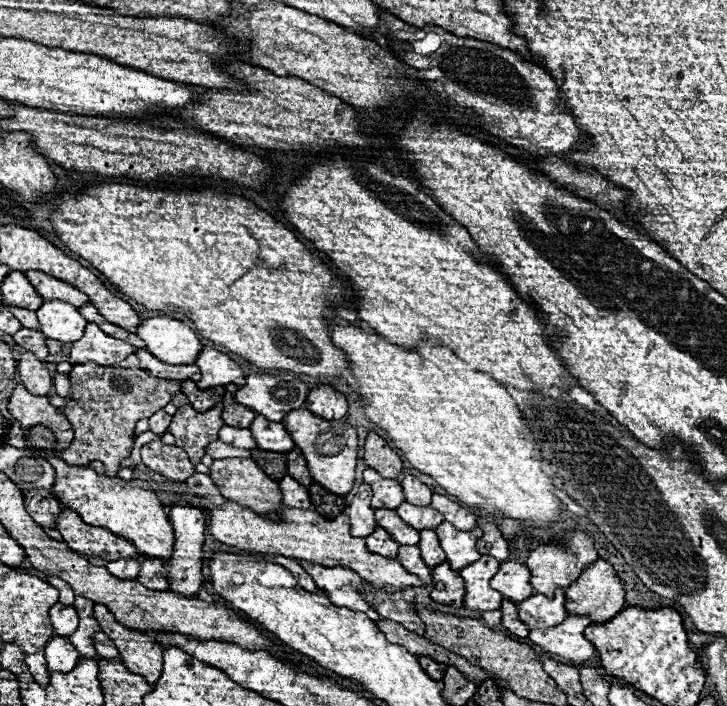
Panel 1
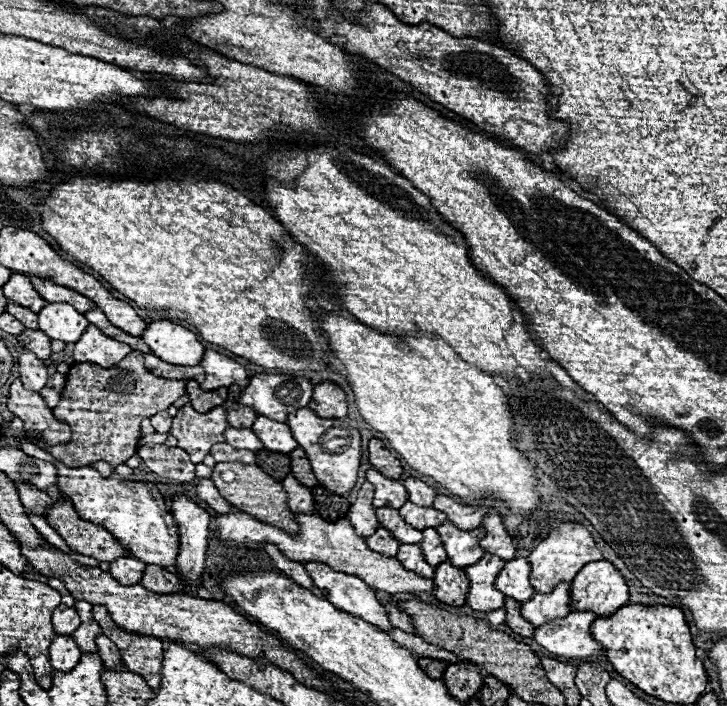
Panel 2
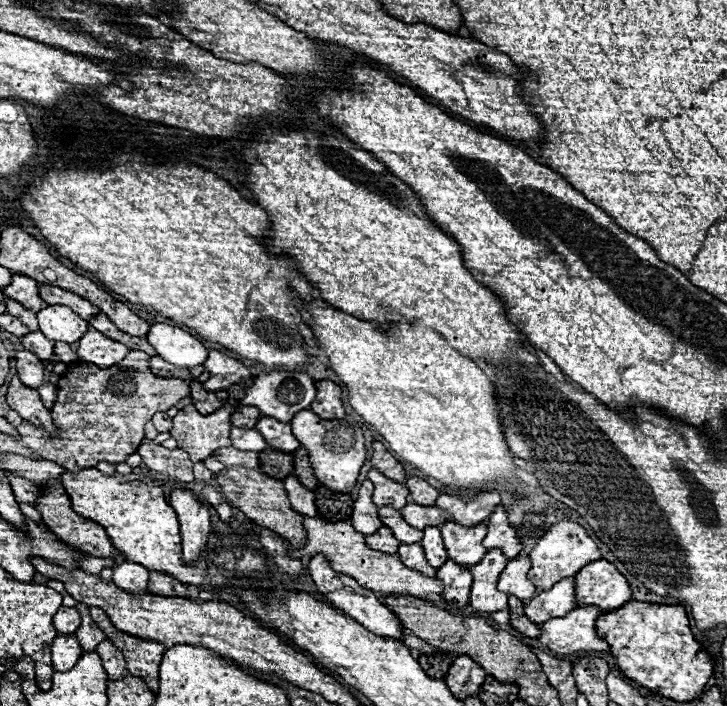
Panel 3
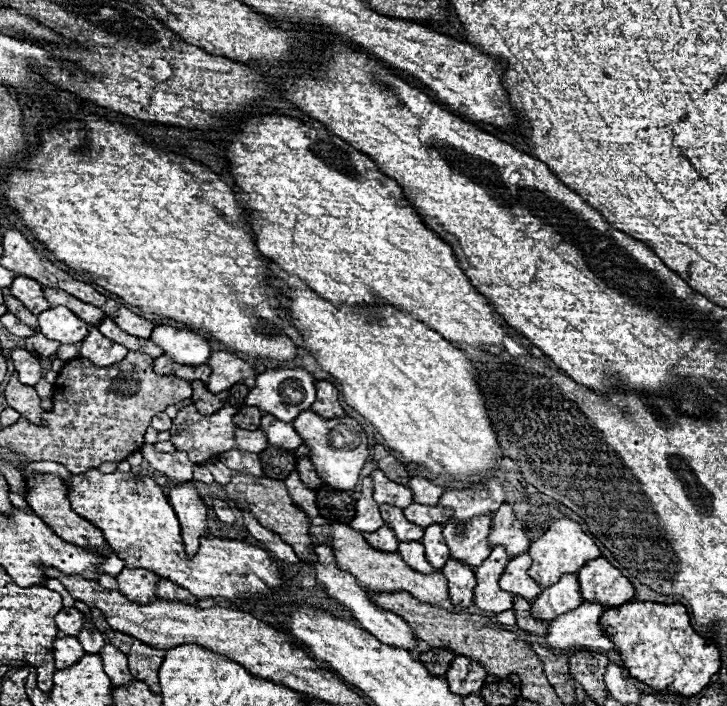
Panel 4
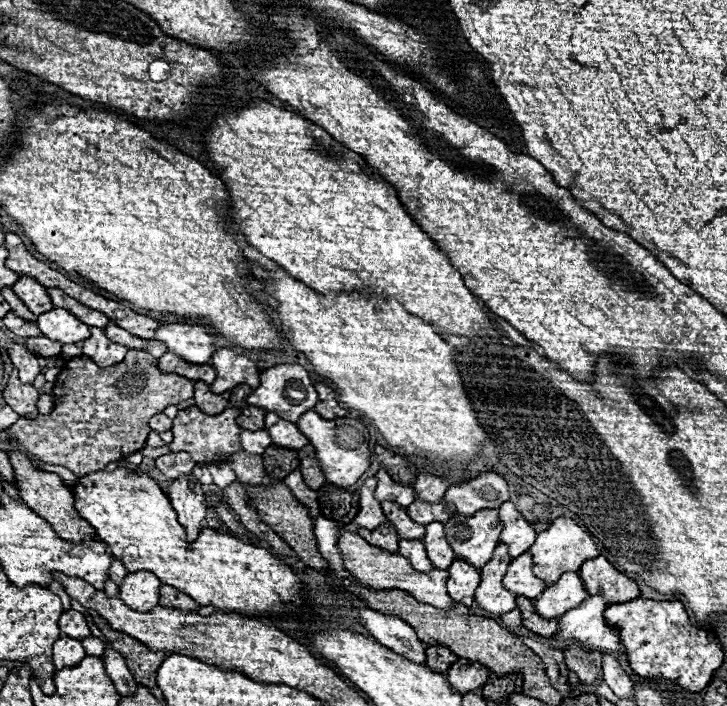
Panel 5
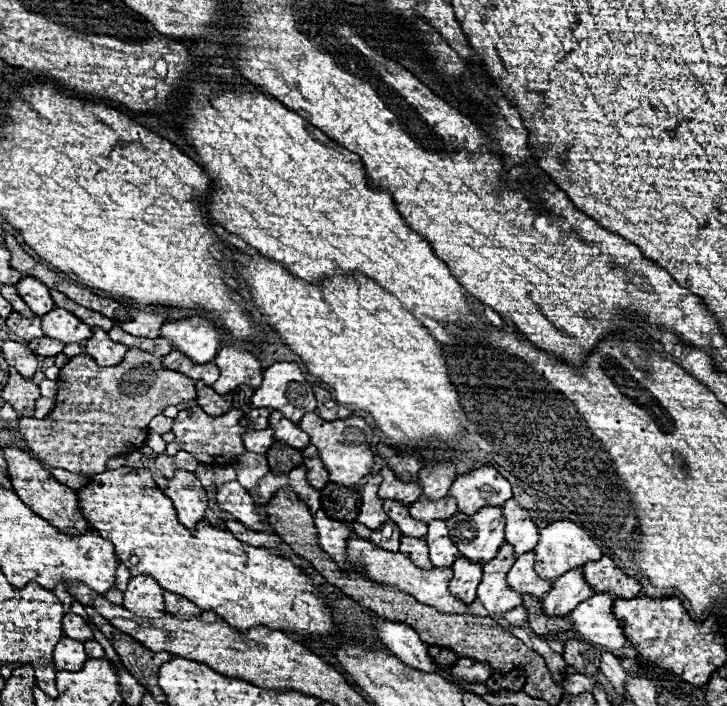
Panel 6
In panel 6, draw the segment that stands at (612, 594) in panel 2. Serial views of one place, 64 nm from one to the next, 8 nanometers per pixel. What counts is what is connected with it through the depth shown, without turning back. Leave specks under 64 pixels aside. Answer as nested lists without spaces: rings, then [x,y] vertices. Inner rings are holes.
[[[602,556],[596,562],[586,562],[582,568],[584,578],[594,592],[610,592],[614,598],[630,600],[636,598],[642,590],[642,584],[636,578],[626,576],[608,556]]]

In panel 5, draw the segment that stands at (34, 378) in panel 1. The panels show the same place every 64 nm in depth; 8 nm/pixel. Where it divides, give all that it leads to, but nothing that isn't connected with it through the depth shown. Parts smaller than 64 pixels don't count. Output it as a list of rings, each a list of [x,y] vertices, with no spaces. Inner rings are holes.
[[[12,342],[8,344],[8,356],[14,364],[14,368],[20,372],[20,380],[24,384],[34,382],[34,378],[40,374],[40,366],[38,366],[38,356],[28,352],[24,346]]]

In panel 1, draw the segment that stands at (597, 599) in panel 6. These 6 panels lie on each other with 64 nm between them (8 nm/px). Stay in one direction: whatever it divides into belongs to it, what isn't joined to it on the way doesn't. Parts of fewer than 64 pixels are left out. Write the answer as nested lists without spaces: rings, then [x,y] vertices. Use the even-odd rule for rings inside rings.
[[[566,616],[556,628],[530,630],[528,638],[544,652],[552,652],[574,662],[584,662],[596,656],[596,648],[584,638],[584,630],[590,622],[590,616]]]

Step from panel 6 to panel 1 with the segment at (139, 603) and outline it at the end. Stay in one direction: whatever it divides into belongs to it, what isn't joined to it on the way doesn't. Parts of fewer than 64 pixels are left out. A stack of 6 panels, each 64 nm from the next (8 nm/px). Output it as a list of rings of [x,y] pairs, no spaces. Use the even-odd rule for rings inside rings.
[[[120,558],[106,564],[108,572],[112,572],[120,580],[136,580],[140,574],[140,560],[138,558]]]

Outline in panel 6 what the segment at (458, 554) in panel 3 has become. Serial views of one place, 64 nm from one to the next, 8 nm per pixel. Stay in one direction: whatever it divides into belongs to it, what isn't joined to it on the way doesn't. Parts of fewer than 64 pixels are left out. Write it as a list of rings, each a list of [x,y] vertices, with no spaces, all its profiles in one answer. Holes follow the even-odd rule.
[[[484,506],[476,514],[458,512],[450,520],[446,520],[446,524],[452,542],[460,550],[460,556],[472,562],[486,564],[506,542],[506,520],[502,508],[498,506]]]

